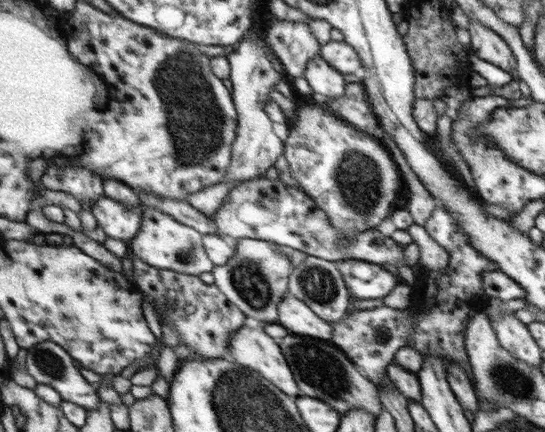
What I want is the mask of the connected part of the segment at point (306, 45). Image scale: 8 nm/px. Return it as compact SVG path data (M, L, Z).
M275 19L266 30L266 44L277 54L290 80L302 77L309 61L320 52L320 41L310 31L308 22Z

